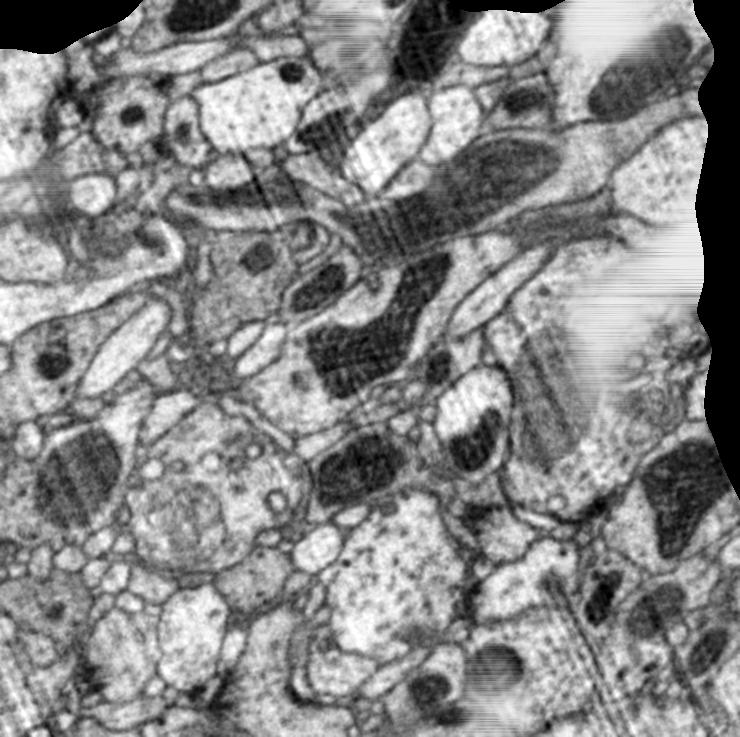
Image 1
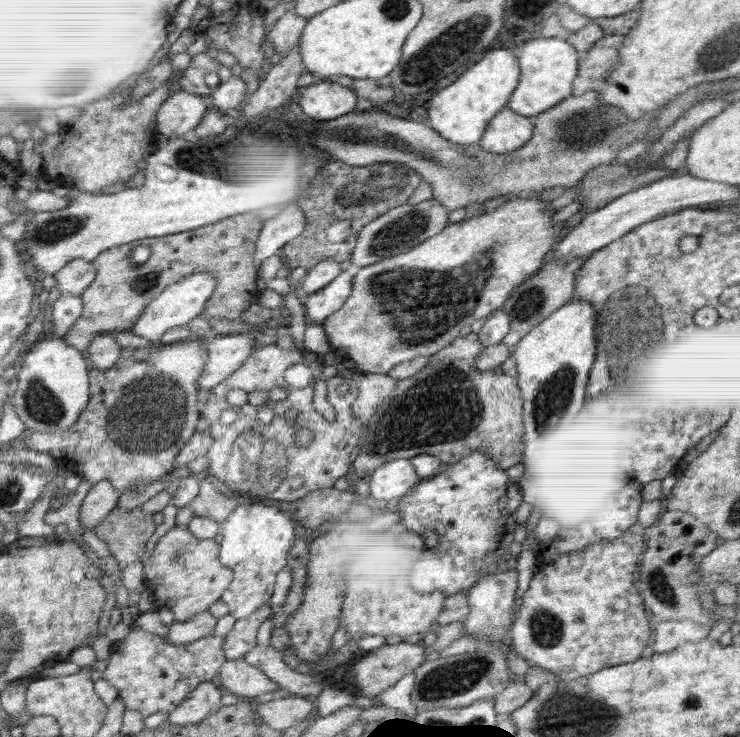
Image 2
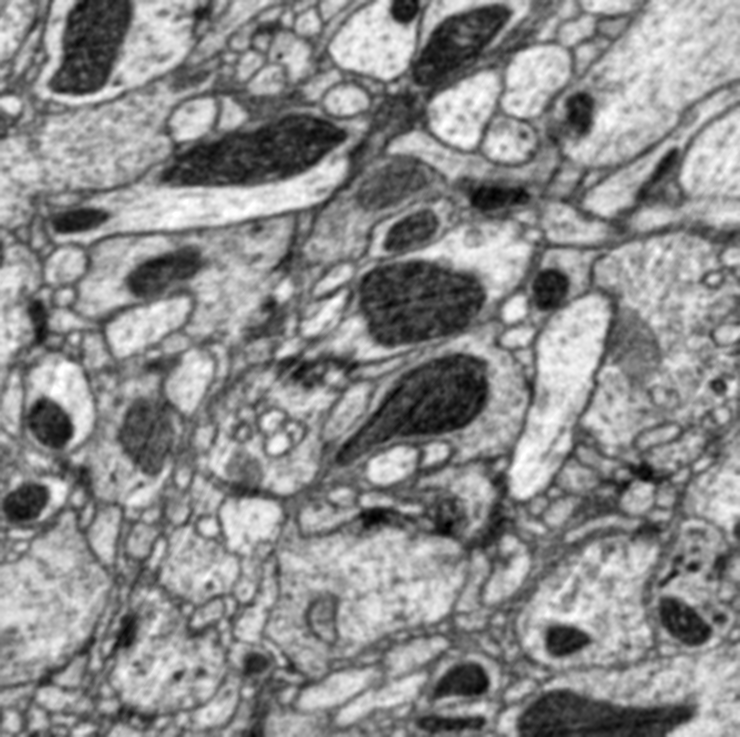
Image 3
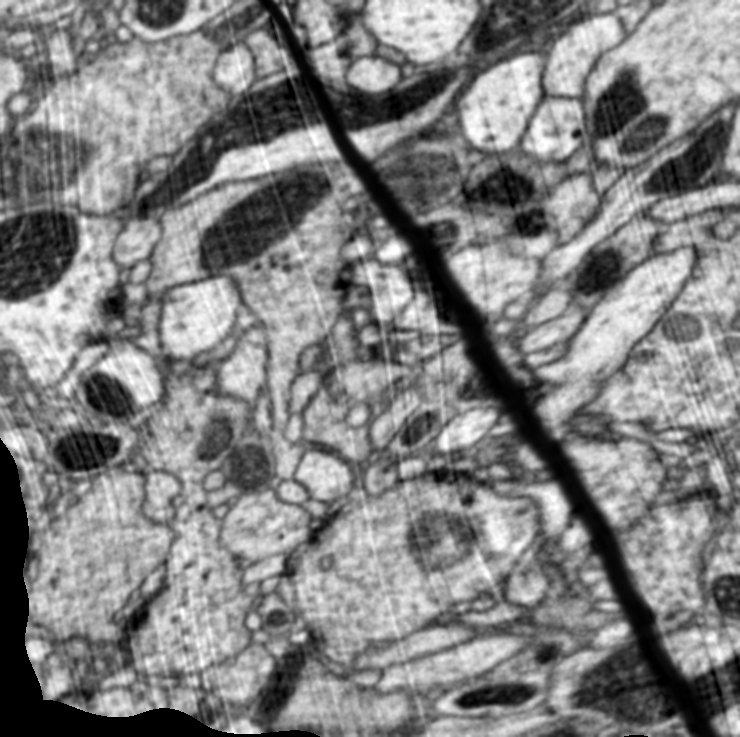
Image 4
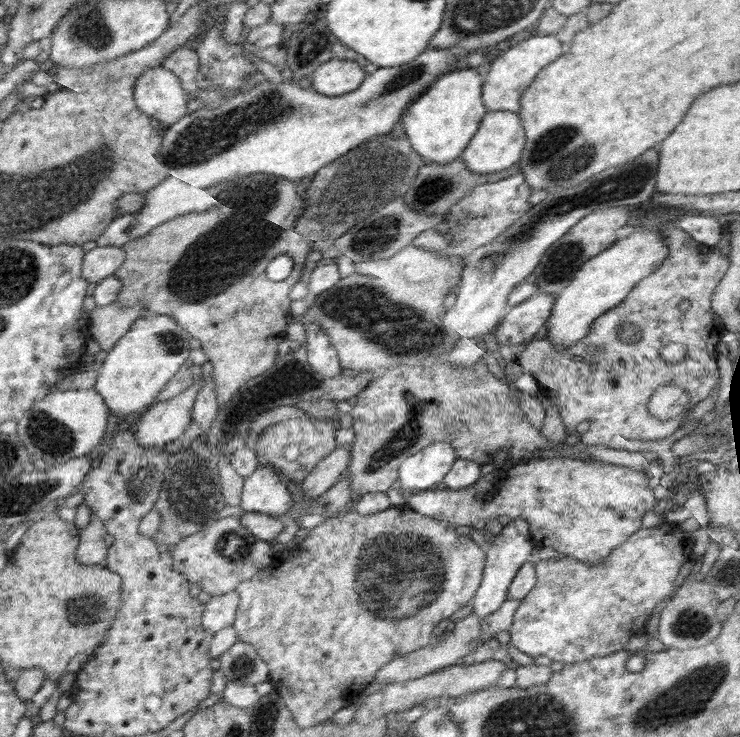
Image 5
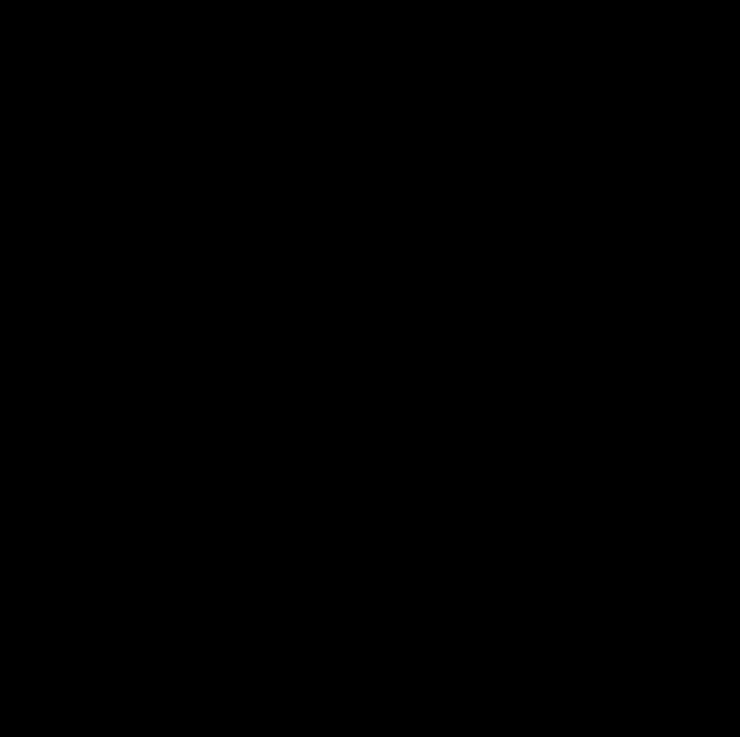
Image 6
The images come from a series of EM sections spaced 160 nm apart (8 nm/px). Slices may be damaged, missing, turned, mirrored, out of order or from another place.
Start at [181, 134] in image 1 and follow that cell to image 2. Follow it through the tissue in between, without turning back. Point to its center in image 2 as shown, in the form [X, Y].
[286, 35]

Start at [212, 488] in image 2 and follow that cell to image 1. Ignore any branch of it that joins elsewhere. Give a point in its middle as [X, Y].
[153, 585]

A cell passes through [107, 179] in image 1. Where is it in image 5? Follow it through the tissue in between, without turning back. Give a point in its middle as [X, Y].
[159, 94]

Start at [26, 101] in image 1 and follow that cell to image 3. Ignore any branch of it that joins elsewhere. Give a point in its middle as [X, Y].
[119, 22]

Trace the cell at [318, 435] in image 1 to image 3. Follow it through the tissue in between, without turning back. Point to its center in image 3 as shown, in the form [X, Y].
[352, 406]

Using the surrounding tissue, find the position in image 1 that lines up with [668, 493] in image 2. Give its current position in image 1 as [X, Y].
[602, 533]

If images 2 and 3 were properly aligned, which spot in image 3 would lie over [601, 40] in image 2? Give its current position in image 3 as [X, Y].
[598, 43]

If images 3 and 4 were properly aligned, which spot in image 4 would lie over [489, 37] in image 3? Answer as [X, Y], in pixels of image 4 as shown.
[545, 11]

